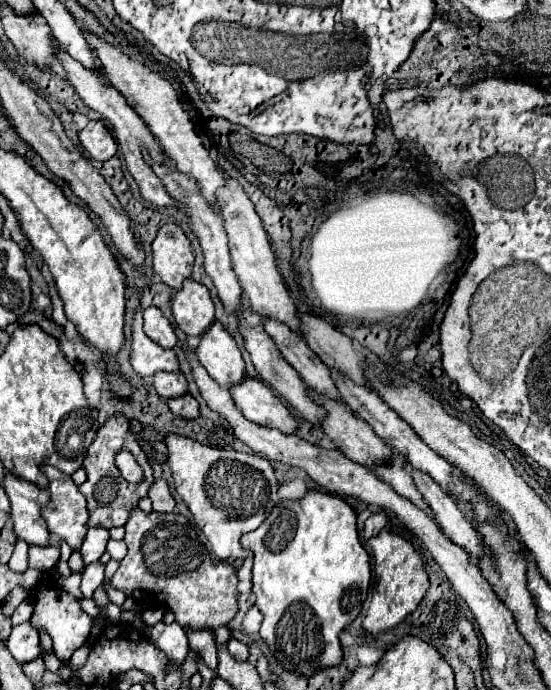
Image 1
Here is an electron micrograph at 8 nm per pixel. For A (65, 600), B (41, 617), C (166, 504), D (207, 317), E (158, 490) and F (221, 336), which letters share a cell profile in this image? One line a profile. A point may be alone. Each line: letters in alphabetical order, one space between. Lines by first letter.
A B
C E
D
F

